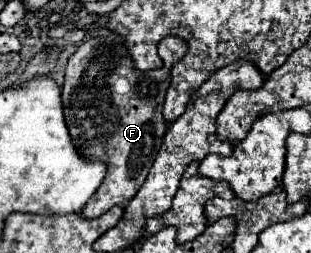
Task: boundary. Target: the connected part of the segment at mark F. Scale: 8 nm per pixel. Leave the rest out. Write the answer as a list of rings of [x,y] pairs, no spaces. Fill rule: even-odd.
[[[91,37],[69,57],[65,83],[61,91],[63,115],[79,155],[107,163],[107,175],[89,203],[81,209],[81,217],[95,219],[119,205],[125,207],[145,183],[155,155],[167,133],[161,115],[165,93],[171,81],[169,69],[157,69],[151,79],[133,67],[129,51],[119,43],[103,37]],[[121,85],[127,85],[121,89]]]

